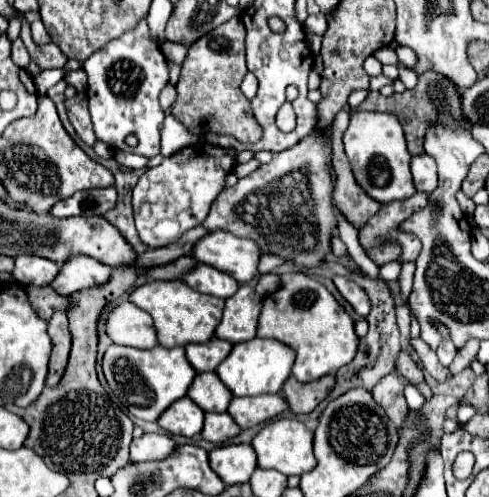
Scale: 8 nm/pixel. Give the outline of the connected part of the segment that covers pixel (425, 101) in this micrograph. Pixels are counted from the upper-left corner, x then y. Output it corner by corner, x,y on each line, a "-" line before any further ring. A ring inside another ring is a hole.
435,71
421,73
415,89
409,89
405,93
395,93
391,97
383,97
383,95
379,95
379,91
369,91
367,99
359,105
359,109
363,109
363,111
387,111
387,113
397,115
403,129
405,129
407,147
409,147
411,155
425,153
425,149
423,149
425,131
431,125
435,125
437,121
441,121
443,127
449,127
449,129
471,129
473,127
473,123
465,117
465,113
461,109
461,95
457,93
457,85
451,79
447,79

